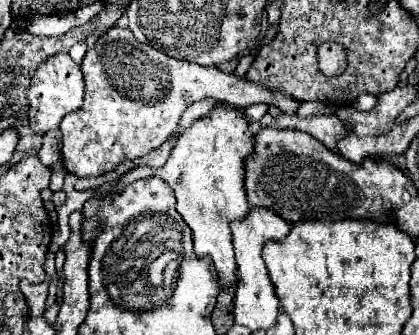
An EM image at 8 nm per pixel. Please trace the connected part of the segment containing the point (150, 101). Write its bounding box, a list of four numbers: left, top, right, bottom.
[60,26,300,178]

